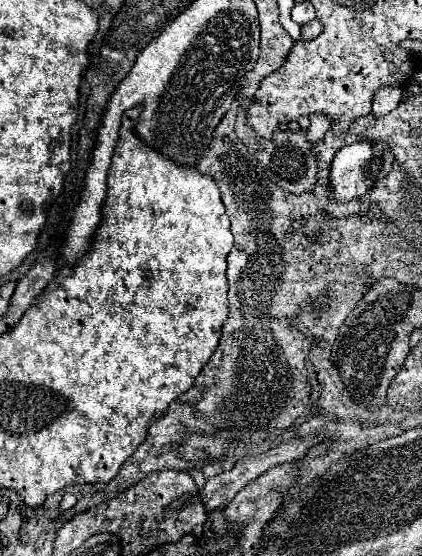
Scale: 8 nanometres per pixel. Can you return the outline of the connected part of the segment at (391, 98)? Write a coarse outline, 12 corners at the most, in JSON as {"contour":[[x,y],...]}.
{"contour":[[382,87],[372,101],[376,119],[400,103],[400,87]]}

